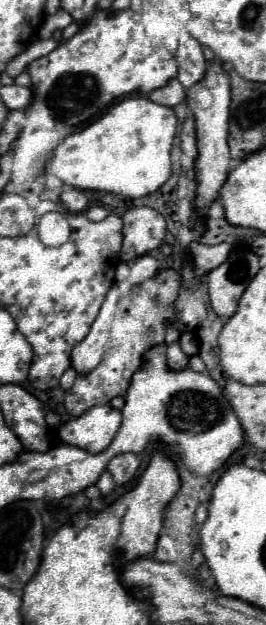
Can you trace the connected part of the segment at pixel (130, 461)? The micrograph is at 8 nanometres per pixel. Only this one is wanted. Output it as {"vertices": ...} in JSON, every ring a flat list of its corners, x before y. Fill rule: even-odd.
{"vertices":[[118,454,108,464,108,472,112,474,114,482,118,482,118,486,128,484,136,476,138,468,140,468,140,460,136,454]]}

